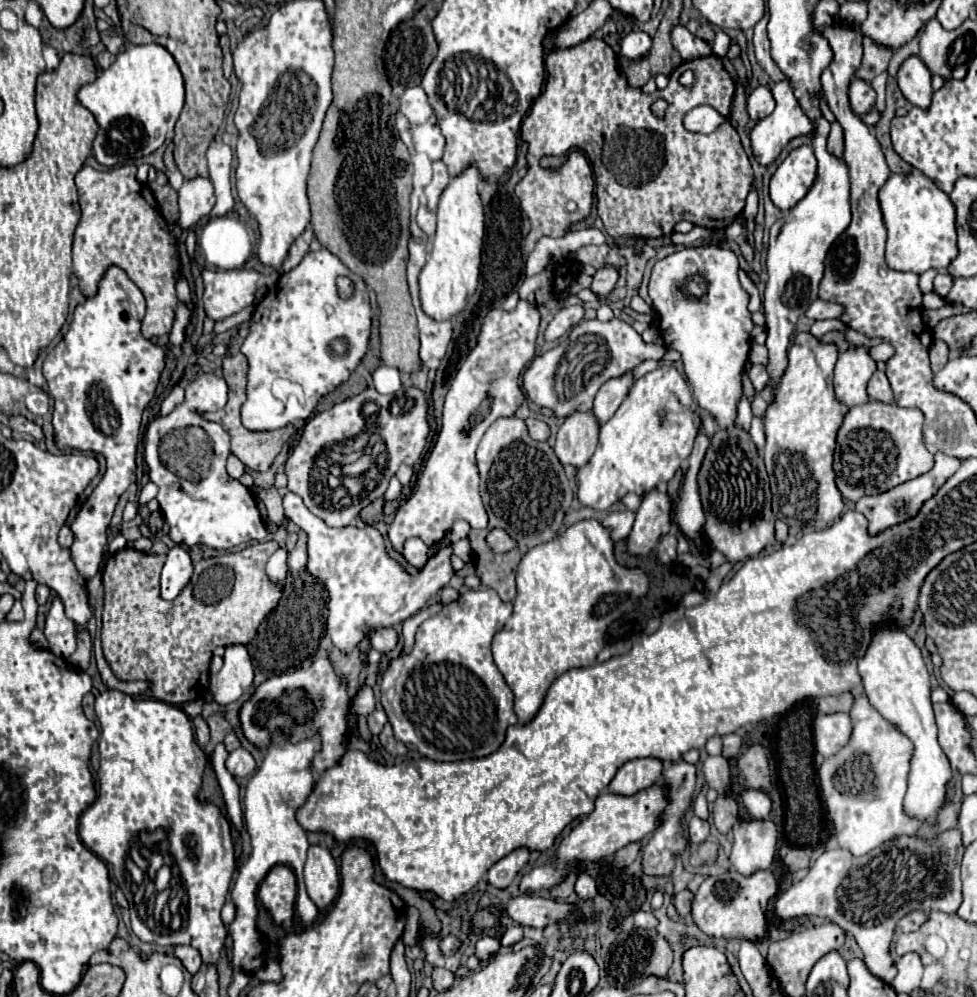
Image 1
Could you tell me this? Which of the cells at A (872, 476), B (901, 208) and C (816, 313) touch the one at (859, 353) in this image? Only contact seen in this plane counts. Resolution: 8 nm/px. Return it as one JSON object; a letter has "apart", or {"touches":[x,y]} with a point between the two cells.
{"A":{"touches":[859,404]},"B":"apart","C":"apart"}

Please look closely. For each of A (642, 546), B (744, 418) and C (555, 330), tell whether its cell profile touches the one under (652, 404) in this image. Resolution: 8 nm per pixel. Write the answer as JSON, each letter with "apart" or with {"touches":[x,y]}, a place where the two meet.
{"A":{"touches":[652,489]},"B":"apart","C":"apart"}

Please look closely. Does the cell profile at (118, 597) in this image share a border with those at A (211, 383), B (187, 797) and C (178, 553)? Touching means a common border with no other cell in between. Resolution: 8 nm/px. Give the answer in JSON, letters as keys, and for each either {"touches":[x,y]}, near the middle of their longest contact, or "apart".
{"A":{"touches":[231,551]},"B":{"touches":[163,700]},"C":{"touches":[160,585]}}

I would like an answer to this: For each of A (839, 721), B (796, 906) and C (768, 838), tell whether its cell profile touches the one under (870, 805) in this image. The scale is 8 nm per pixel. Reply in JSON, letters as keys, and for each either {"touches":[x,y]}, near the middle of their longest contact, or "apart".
{"A":{"touches":[847,740]},"B":{"touches":[875,848]},"C":"apart"}

